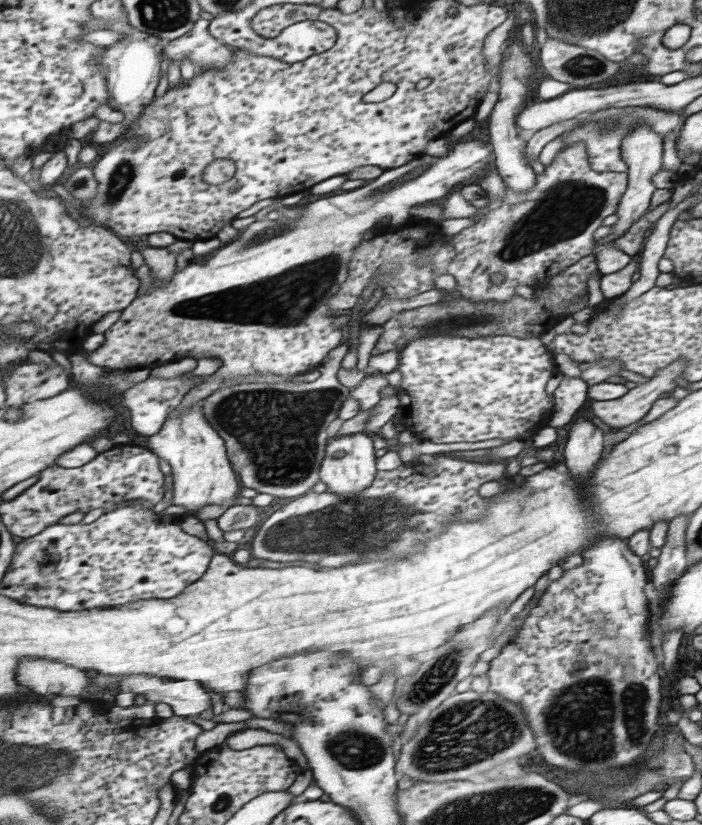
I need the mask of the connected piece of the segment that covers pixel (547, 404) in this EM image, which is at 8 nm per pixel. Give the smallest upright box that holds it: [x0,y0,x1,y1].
[394,334,555,444]

